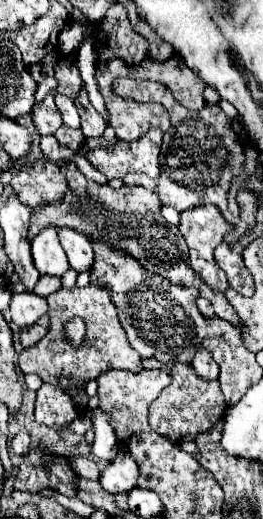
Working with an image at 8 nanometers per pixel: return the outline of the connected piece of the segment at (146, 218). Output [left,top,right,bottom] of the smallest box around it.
[48,165,242,327]

